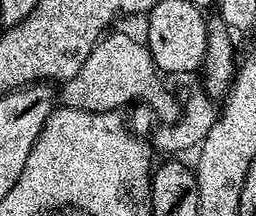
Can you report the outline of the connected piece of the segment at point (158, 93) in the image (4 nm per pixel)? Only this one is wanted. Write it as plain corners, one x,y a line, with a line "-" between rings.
126,33
105,34
96,43
90,56
74,77
65,80
58,91
58,101
63,107
76,108
84,112
108,112
121,110
122,106
142,102
155,112
155,118
161,123
172,125
182,114
182,103
170,93
159,68
153,61
147,44
136,41

